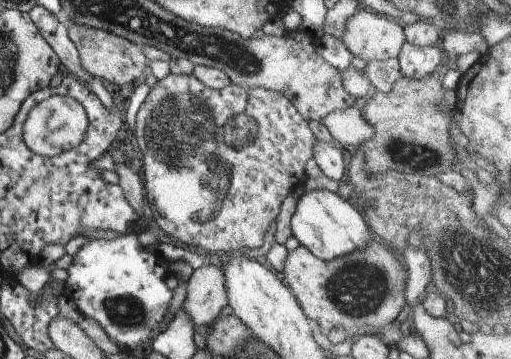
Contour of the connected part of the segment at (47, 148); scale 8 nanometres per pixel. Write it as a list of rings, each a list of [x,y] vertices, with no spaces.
[[[53,95],[38,102],[26,116],[21,133],[24,145],[36,155],[52,157],[76,148],[82,142],[87,119],[82,106],[72,98]]]

